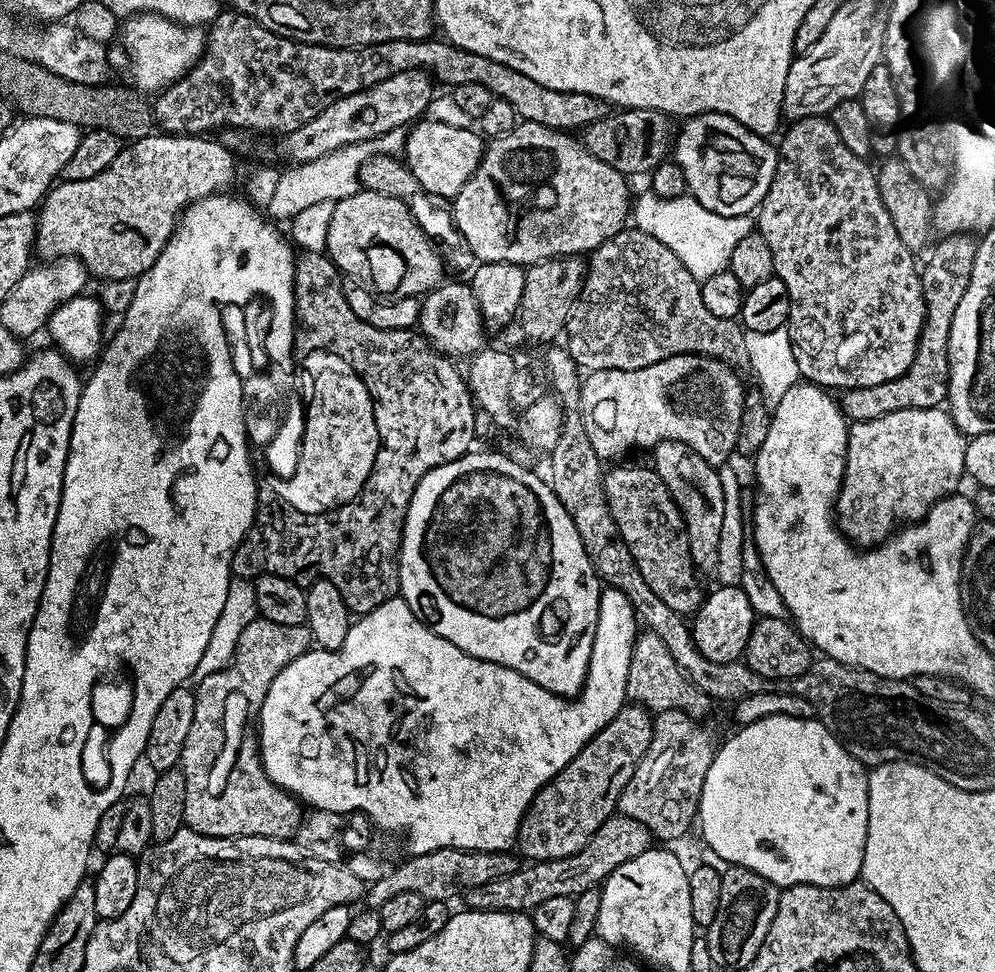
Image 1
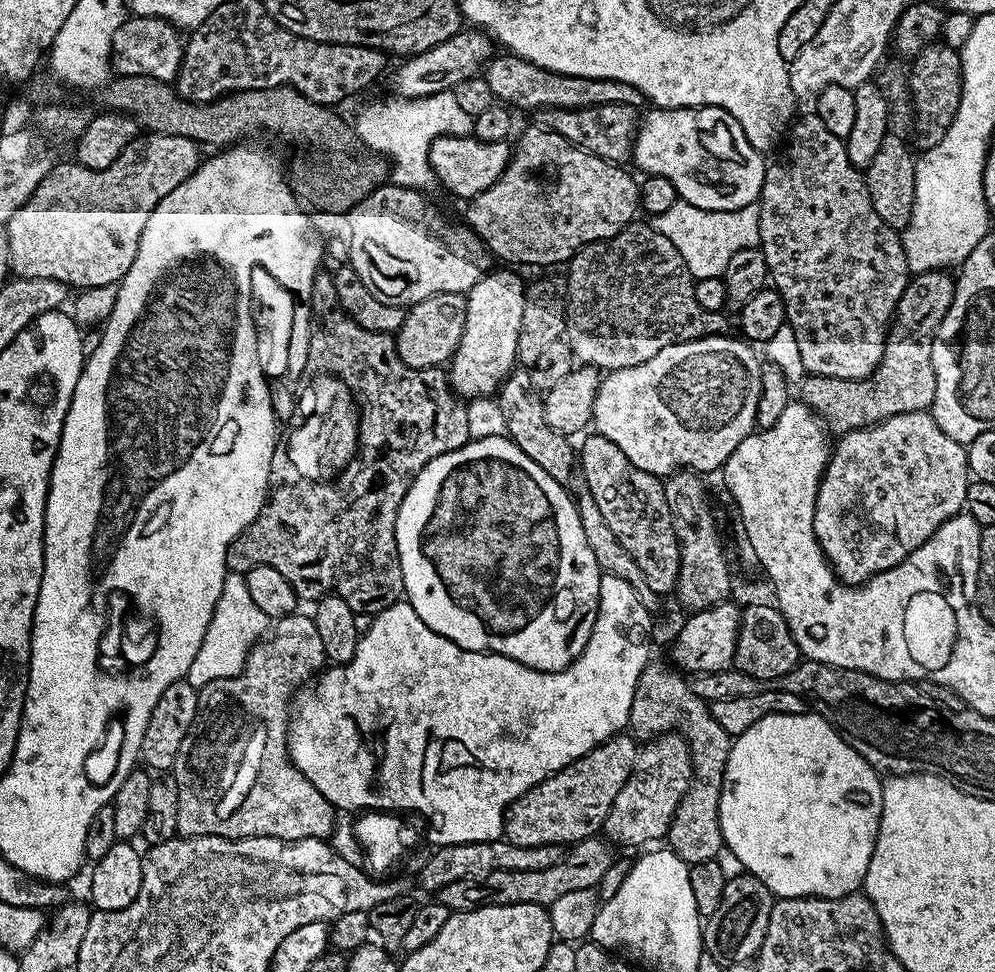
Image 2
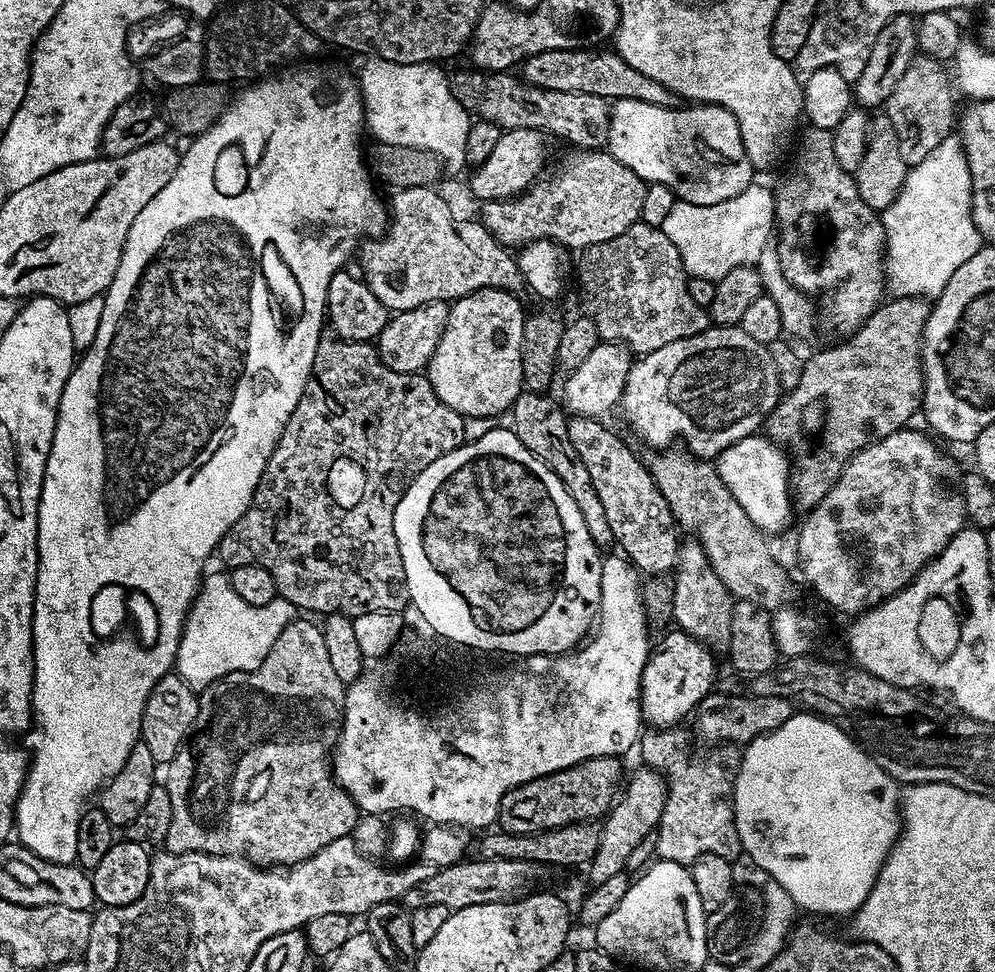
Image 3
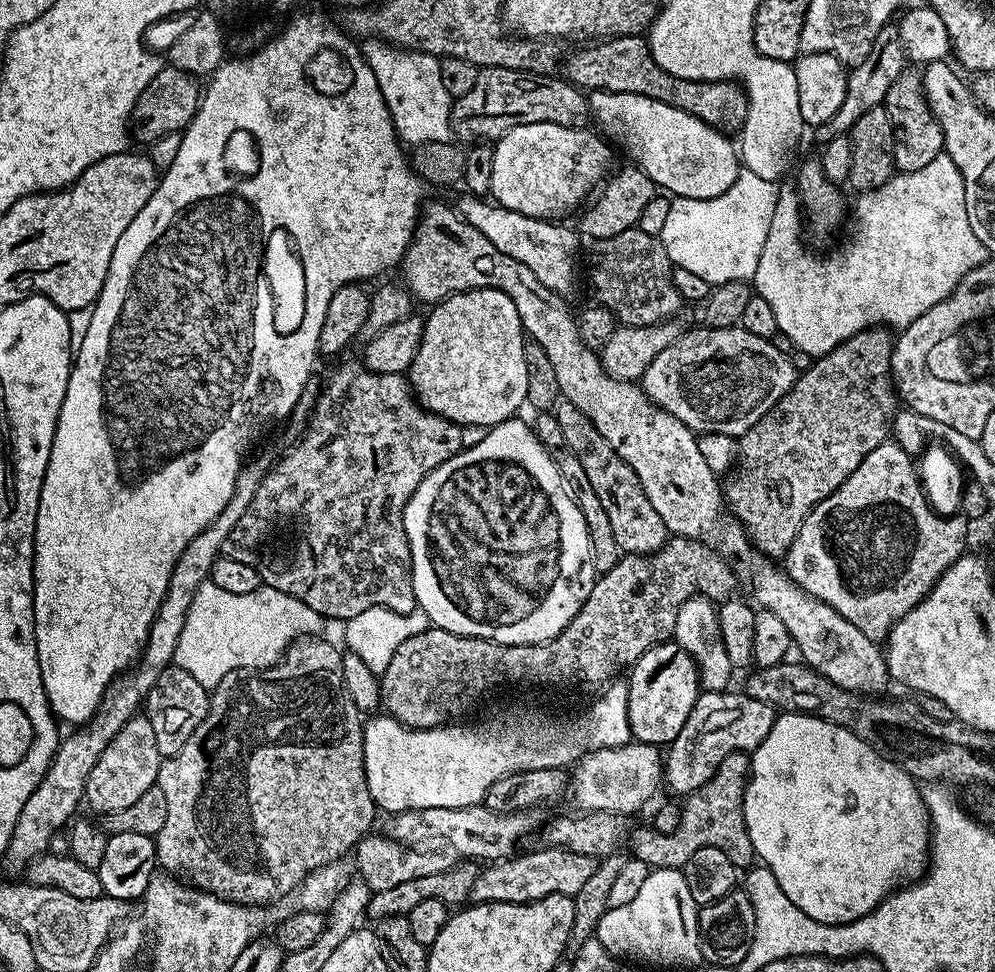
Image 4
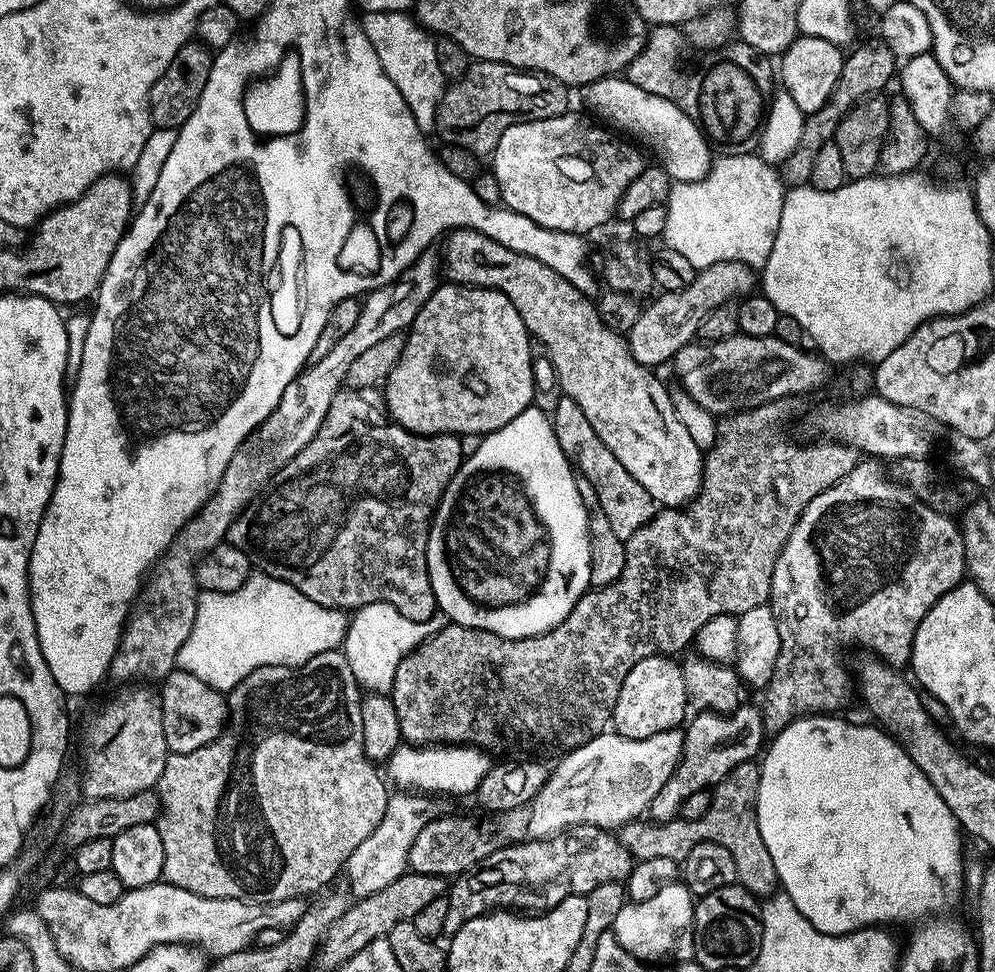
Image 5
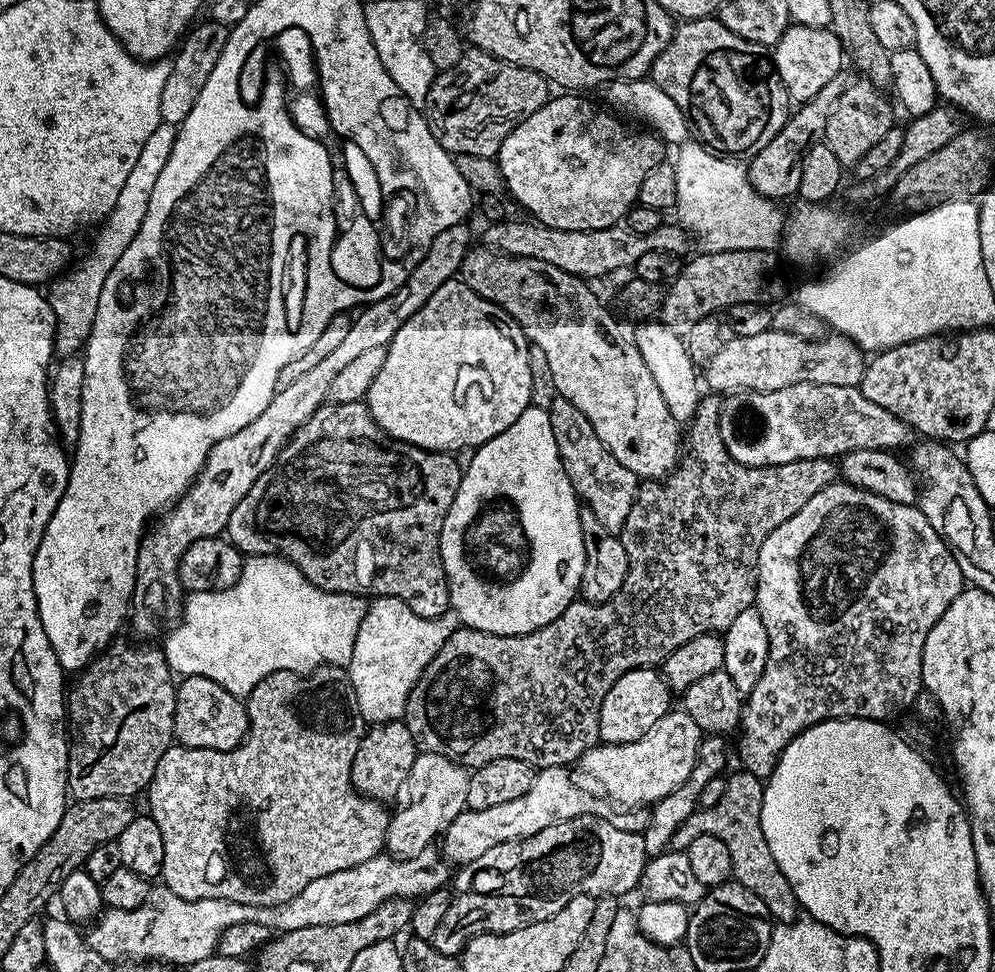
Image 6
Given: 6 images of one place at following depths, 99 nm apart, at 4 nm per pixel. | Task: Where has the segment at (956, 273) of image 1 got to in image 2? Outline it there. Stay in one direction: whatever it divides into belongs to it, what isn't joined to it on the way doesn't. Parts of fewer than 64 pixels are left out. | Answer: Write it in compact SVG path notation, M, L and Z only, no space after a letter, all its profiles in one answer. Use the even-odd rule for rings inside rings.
M944 270L918 272L909 279L888 329L884 356L880 365L861 380L843 380L826 376L803 377L799 385L807 404L833 433L843 434L856 428L871 428L886 418L907 412L927 412L934 402L934 338L950 302L954 302L956 281ZM804 384L804 385L803 385ZM832 428L833 429L832 429Z

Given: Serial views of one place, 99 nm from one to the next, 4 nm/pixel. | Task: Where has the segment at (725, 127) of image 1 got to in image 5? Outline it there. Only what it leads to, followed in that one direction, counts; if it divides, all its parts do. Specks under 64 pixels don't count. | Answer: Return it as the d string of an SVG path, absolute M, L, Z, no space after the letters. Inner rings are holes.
M620 74L603 76L589 84L581 84L578 92L581 102L593 112L591 115L597 121L619 130L625 137L639 142L645 149L652 148L653 154L660 159L657 160L659 167L663 168L664 173L673 181L700 180L712 166L713 149L700 125L674 101L658 98L658 94L646 94L646 90L634 86Z

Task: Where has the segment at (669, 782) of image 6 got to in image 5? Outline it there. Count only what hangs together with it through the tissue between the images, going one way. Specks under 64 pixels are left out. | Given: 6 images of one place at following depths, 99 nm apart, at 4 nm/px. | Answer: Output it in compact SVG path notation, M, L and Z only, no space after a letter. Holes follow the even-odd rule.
M672 728L669 732L654 734L641 740L625 740L615 730L605 730L590 742L563 753L556 769L547 773L540 793L527 807L516 808L507 813L508 828L516 835L514 837L527 837L528 840L546 840L550 836L559 836L569 826L577 824L593 824L595 828L619 830L622 825L647 813L654 794L662 790L676 768L676 763L680 761L683 745L684 733L680 728Z

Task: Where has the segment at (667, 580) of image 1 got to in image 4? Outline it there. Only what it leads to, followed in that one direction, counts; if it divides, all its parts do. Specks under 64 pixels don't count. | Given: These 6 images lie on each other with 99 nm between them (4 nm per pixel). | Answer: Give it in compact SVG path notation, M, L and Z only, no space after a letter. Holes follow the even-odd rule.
M570 402L557 403L554 415L558 426L562 426L565 449L576 455L575 463L583 470L588 484L594 494L598 494L606 515L610 517L610 526L614 530L614 538L618 538L621 553L648 556L657 552L669 539L670 533L658 510L650 506L650 498L646 498L646 490L642 490L638 474L634 474L634 470L630 470L630 466L618 458L614 446L610 446L610 442L606 442L606 438L594 430L594 422L590 422L590 418L586 418L578 406Z

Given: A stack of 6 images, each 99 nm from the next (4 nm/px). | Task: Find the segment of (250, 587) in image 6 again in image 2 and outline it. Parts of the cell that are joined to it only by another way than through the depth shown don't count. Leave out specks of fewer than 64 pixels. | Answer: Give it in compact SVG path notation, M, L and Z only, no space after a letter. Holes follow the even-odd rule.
M229 571L222 582L222 594L218 594L210 626L206 626L206 638L202 638L202 646L198 646L194 662L190 662L190 670L186 677L190 686L199 690L218 678L238 675L244 669L252 647L269 631L269 628L270 618L262 614L258 606L254 606L254 602L250 599L250 590L246 590L243 575Z

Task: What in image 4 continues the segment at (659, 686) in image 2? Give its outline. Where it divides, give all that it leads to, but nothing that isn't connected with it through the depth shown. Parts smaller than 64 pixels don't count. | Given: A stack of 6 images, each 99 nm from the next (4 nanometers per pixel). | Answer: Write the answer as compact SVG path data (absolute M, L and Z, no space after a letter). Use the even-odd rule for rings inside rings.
M735 752L730 758L722 758L722 766L696 792L687 793L685 804L680 808L680 821L670 834L659 833L651 826L636 828L628 840L628 848L635 859L646 862L649 869L679 868L694 854L694 850L704 846L714 846L730 858L737 866L751 865L754 860L752 844L744 821L744 789L752 771L749 753Z

